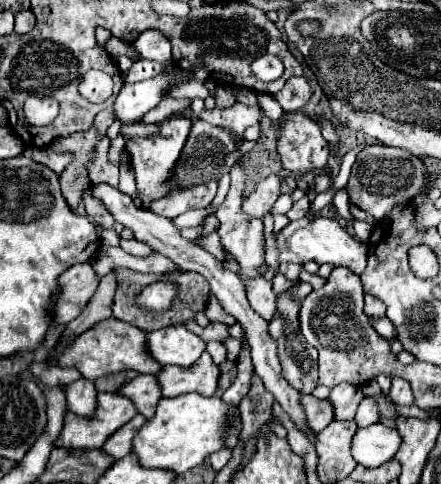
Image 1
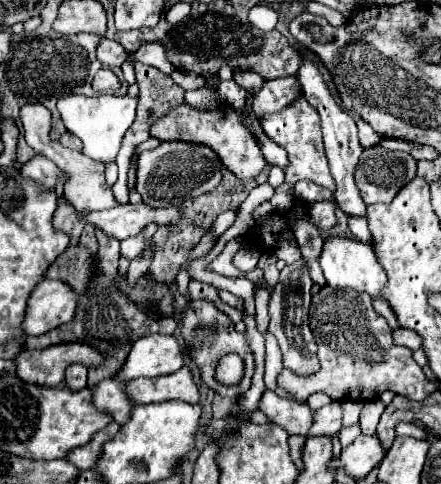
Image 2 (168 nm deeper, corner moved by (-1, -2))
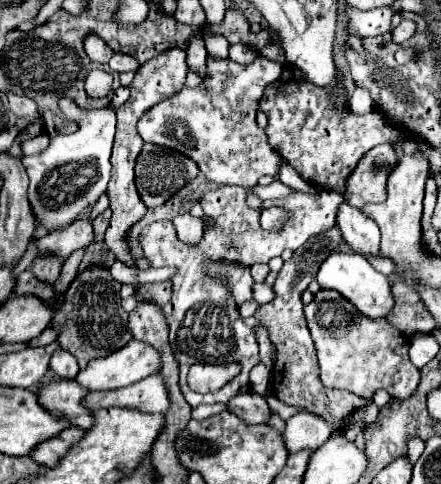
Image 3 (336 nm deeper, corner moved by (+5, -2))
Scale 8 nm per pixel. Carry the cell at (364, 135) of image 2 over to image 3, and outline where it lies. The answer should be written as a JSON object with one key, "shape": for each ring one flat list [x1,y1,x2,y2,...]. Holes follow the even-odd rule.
{"shape":[[355,88,355,94,349,98,349,110,353,114,365,114,367,110,373,110,371,108,371,98,369,98,369,92,361,90,361,88]]}

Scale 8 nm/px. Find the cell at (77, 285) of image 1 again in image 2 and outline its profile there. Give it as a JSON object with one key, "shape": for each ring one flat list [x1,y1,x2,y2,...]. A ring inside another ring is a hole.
{"shape":[[43,280,35,286,27,300,23,316,23,332,41,336,75,316,77,294,61,280]]}

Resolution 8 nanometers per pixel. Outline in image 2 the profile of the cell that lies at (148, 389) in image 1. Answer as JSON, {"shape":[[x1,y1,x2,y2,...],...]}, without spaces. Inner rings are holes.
{"shape":[[111,378,111,380,99,382,99,386,91,388,91,398,97,408,111,412,111,416,117,424,125,424,125,420,129,418,129,412,133,408,133,402,129,402,129,398,125,398,123,392,125,392,125,382]]}

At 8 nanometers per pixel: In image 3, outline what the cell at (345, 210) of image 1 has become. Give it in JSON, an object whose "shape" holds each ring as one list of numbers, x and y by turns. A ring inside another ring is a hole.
{"shape":[[365,256,365,260,367,262,371,262,371,266,377,270,377,272,381,272,381,274,385,274,385,276,393,276,393,264,391,264,391,260,389,258,379,258,379,256]]}

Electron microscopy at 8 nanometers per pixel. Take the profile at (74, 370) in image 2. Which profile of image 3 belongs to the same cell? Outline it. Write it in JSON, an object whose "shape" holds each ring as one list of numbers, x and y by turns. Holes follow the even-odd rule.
{"shape":[[57,350,51,356,51,370,63,380,73,380,79,372,79,366,77,366,77,360,73,354,69,354,65,350]]}

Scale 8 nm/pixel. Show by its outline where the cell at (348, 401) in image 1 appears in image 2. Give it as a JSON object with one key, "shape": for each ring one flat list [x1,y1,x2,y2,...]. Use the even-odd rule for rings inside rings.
{"shape":[[331,402,329,406,319,408,313,414,313,424,307,436,335,436,341,430,341,408,339,402]]}

